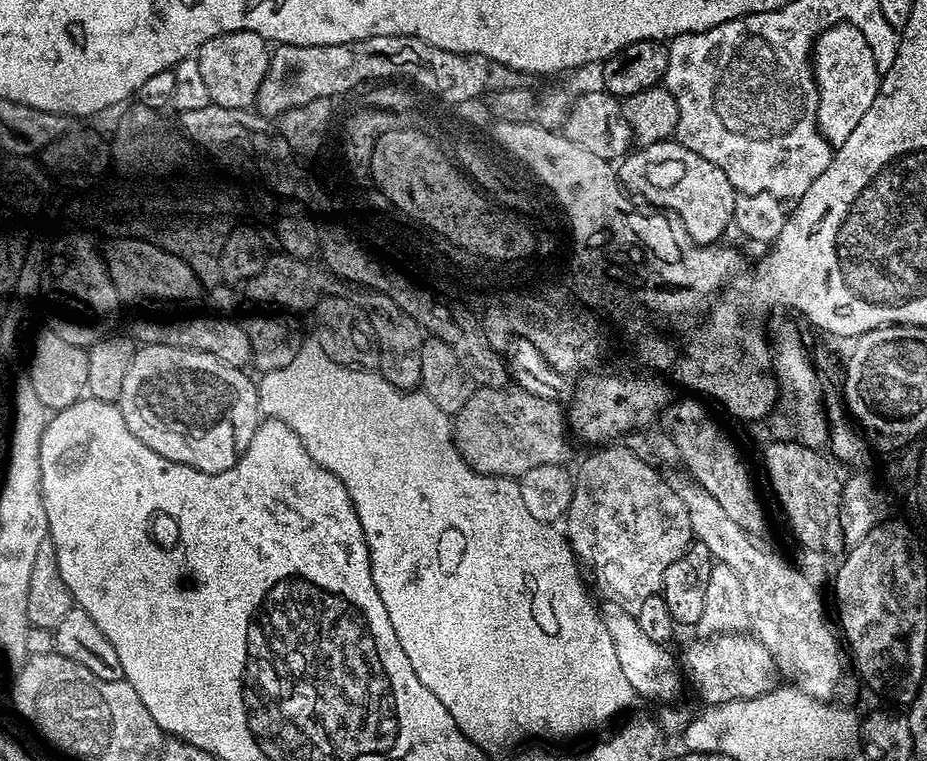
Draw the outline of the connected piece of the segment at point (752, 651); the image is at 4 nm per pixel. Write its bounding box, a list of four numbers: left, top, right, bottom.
[678,631,778,705]

